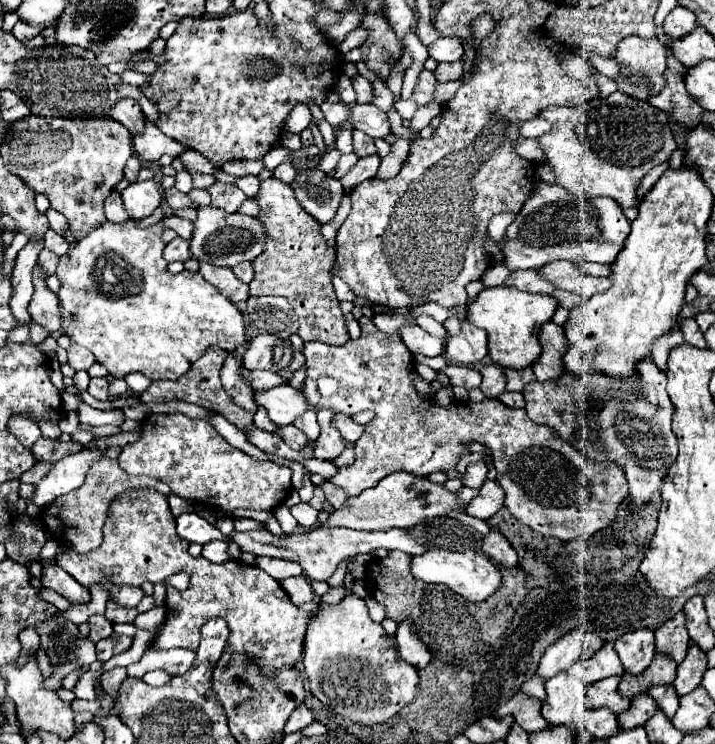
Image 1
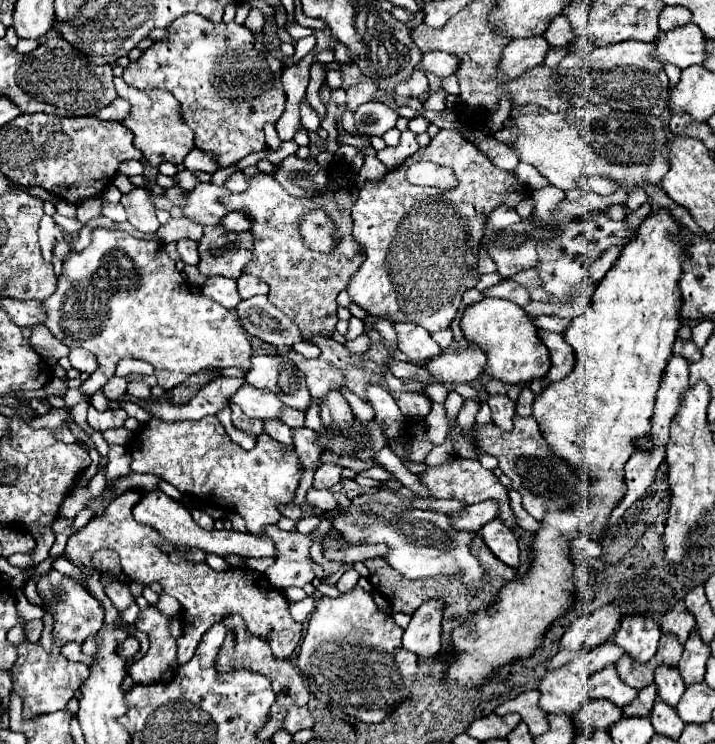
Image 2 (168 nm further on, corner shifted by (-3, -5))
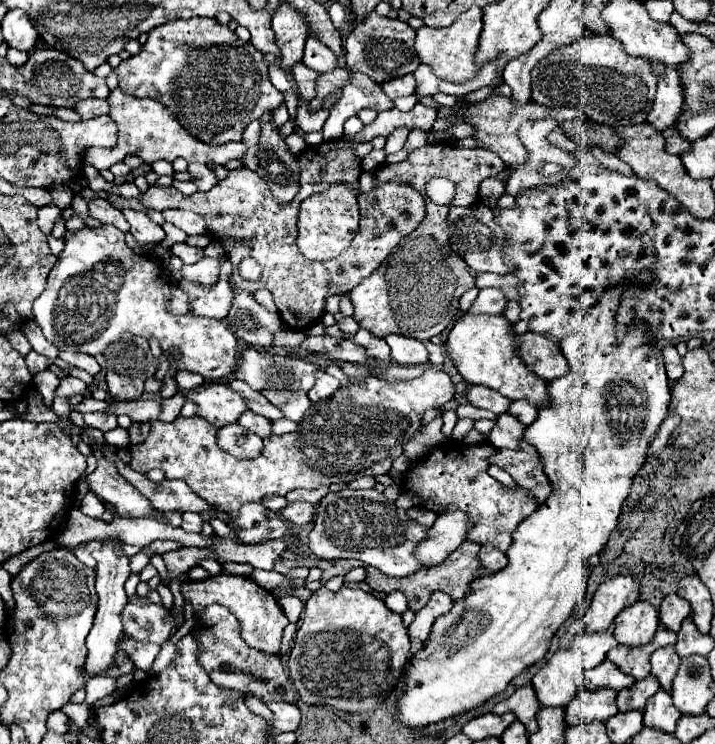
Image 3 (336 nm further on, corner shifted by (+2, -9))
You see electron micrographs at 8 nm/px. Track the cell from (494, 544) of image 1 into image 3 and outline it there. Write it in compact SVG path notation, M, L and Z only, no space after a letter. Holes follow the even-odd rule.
M484 545L484 551L480 551L480 559L484 563L484 567L492 573L502 571L508 565L508 557L506 553L502 553L498 547L494 545Z

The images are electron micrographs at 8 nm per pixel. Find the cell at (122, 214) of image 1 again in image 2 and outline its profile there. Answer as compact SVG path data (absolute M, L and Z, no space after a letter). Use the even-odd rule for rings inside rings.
M103 201L103 215L113 219L113 221L127 221L127 213L125 213L125 207L121 203Z

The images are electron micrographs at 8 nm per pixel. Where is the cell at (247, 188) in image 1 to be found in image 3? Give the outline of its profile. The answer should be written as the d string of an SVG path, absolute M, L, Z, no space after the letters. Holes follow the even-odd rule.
M190 163L188 165L188 171L190 171L192 181L196 183L196 187L200 191L208 191L208 189L212 189L212 187L218 185L216 175L206 165L202 165L202 163Z

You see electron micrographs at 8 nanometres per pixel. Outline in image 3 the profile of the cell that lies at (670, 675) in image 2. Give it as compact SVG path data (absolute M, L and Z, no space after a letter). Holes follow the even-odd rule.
M672 645L656 649L652 653L652 675L658 679L660 687L666 693L672 693L672 683L674 683L674 673L678 673L678 663L680 657L676 655Z

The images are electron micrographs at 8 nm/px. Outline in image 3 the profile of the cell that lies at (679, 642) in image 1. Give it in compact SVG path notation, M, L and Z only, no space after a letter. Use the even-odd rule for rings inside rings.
M668 595L666 601L662 601L658 615L660 615L660 623L662 623L666 629L678 633L682 621L684 621L686 617L690 617L690 613L692 613L692 611L690 611L690 605L688 605L684 599L680 599L680 597L676 597L676 595Z

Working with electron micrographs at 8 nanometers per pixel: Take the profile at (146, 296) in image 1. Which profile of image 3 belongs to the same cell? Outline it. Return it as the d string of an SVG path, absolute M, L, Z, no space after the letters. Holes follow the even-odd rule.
M102 225L98 229L84 227L76 233L66 233L64 241L66 247L58 255L58 261L48 275L46 289L34 301L32 307L32 319L38 323L44 337L58 351L74 349L96 357L102 355L106 347L118 341L124 333L132 333L146 339L158 339L166 359L170 363L176 361L176 371L190 371L210 379L226 379L230 373L234 373L240 357L240 349L234 333L230 333L230 329L220 319L194 317L192 313L184 313L184 315L170 313L166 309L166 303L170 301L176 283L148 255L134 253L126 245L122 231L118 231L114 225Z

